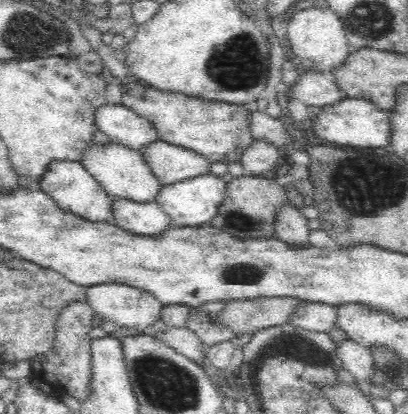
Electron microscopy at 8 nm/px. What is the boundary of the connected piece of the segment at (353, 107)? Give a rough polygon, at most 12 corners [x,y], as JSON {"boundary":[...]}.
{"boundary":[[346,97],[312,117],[330,144],[384,148],[388,112]]}

